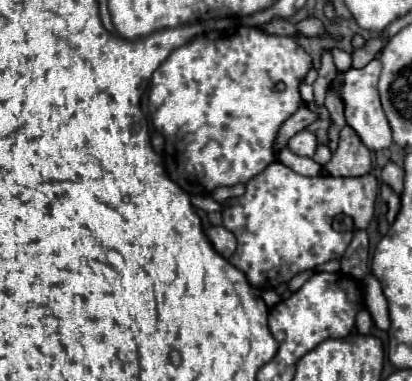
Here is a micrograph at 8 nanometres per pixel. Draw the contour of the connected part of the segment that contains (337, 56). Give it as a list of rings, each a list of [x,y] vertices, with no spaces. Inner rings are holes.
[[[338,48],[332,51],[333,59],[337,70],[345,71],[352,66],[352,56]]]

